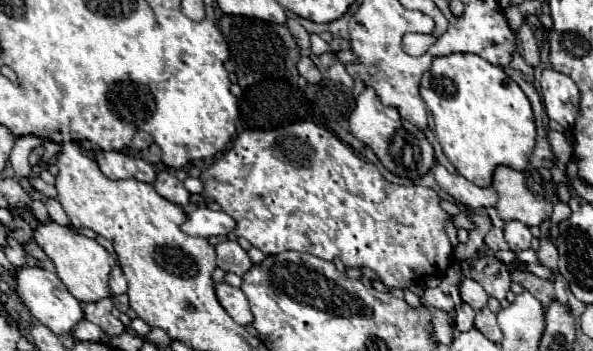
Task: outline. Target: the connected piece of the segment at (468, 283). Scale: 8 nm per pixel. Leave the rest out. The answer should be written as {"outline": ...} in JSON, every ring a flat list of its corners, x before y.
{"outline":[[462,278,460,296,474,310,482,310,486,306,486,302,488,302,488,294,484,292,484,288,476,280,470,280,470,278]]}

